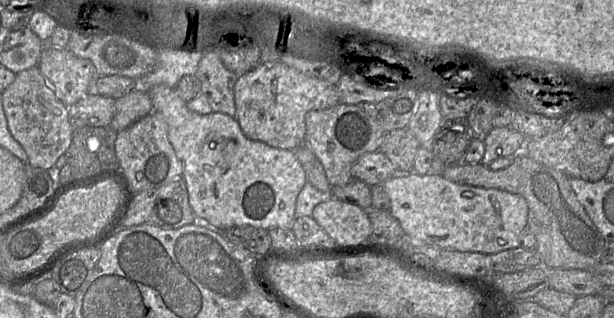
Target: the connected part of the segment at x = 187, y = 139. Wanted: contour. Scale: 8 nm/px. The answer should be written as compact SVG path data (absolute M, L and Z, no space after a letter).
M155 85L148 93L153 111L160 113L168 125L168 138L183 164L182 177L186 183L189 205L196 216L221 230L234 226L291 229L296 198L306 182L304 169L294 150L273 147L247 138L237 120L227 114L212 112L201 115L189 110L187 103L176 94L174 88Z

